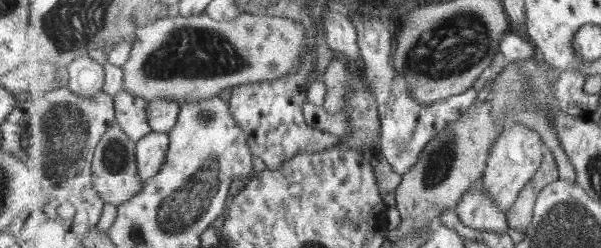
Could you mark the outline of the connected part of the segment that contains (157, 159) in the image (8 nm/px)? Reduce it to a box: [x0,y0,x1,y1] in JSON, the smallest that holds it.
[137,131,170,183]

